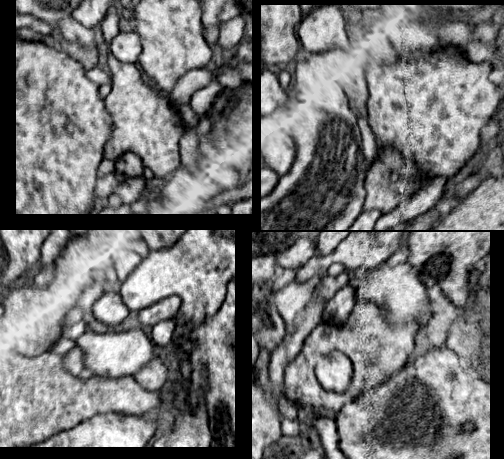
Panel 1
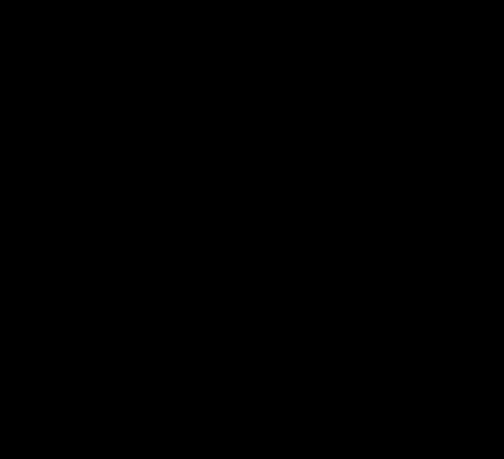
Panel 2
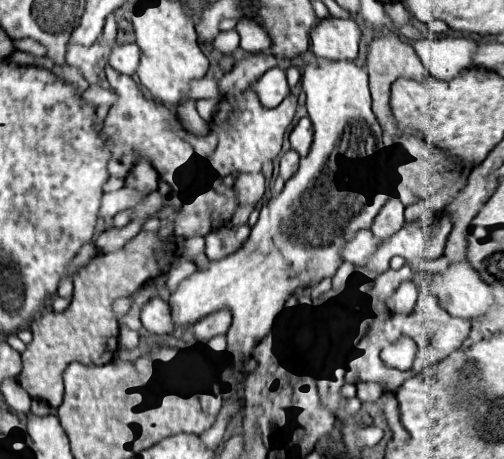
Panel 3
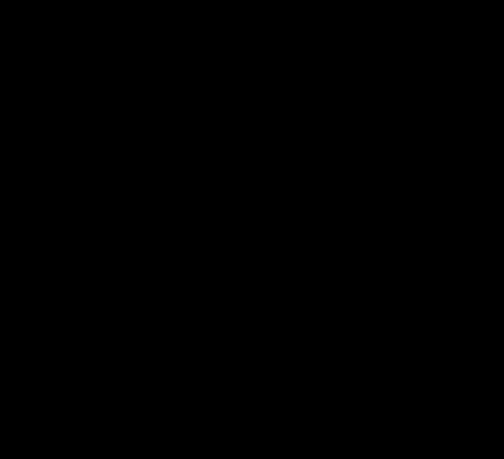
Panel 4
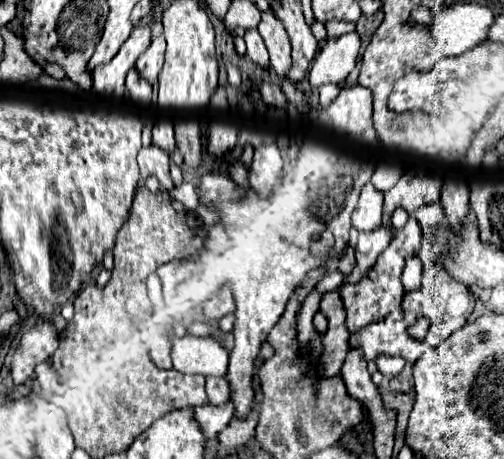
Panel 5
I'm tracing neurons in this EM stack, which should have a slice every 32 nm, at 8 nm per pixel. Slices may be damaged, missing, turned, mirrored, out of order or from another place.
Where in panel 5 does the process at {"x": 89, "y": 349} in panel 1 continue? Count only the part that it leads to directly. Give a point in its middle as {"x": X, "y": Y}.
{"x": 204, "y": 357}

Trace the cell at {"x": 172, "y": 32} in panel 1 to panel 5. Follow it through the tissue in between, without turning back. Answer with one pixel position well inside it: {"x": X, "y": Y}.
{"x": 191, "y": 61}

